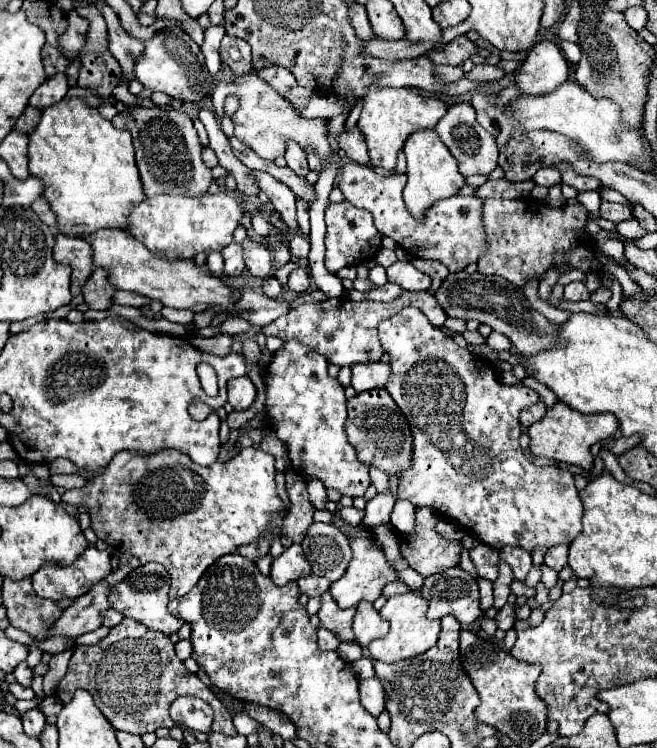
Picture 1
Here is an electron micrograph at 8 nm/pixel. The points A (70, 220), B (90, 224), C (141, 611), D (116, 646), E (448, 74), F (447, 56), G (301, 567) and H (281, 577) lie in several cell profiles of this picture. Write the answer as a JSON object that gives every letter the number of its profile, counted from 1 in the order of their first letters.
{"A":1,"B":1,"C":2,"D":3,"E":4,"F":5,"G":6,"H":6}

